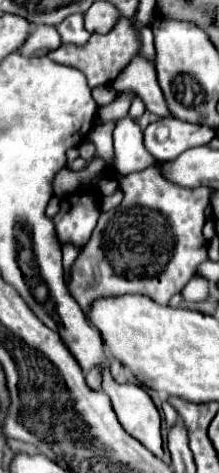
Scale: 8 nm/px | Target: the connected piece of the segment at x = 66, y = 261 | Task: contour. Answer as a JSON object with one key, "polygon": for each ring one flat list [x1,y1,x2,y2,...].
{"polygon":[[65,243,63,245,63,267,65,267,67,281,69,281,69,267,71,267,71,261,75,261,75,257,77,257,77,249,71,243]]}

